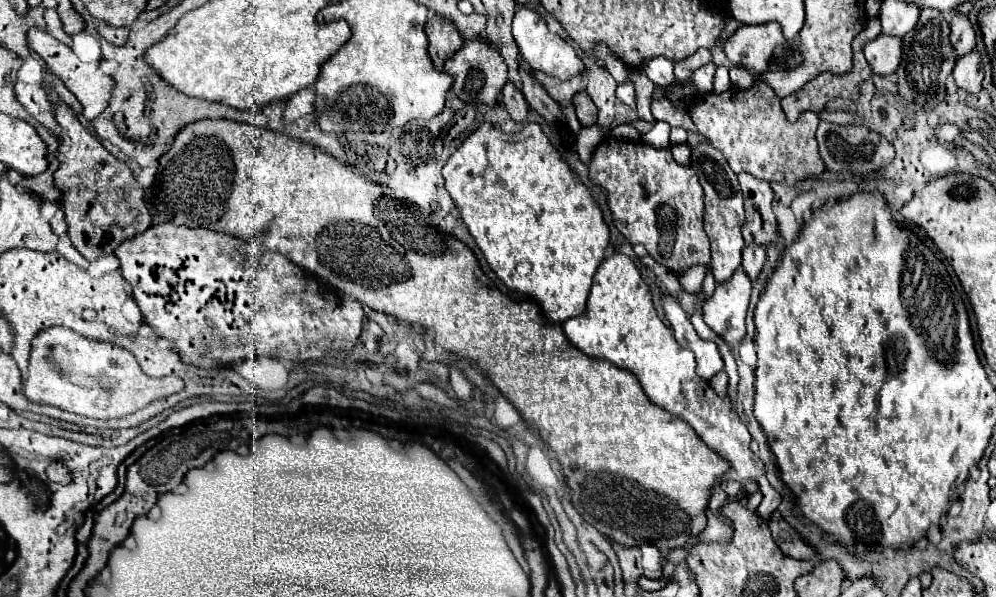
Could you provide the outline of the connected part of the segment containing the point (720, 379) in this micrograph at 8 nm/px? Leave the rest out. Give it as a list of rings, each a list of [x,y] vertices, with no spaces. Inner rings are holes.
[[[724,370],[716,374],[709,383],[718,396],[724,397],[726,395],[728,387],[728,377]]]

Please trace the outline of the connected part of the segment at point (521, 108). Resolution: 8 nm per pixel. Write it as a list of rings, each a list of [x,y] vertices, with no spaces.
[[[507,83],[503,87],[503,91],[501,91],[501,97],[503,97],[503,105],[509,111],[511,119],[515,123],[525,123],[527,121],[527,115],[529,115],[529,105],[523,99],[523,93],[515,85]]]

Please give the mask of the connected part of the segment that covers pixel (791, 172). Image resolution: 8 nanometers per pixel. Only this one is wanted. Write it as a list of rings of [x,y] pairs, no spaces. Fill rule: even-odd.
[[[755,81],[749,89],[731,87],[721,95],[707,93],[707,97],[695,97],[687,113],[699,133],[725,155],[735,173],[747,171],[767,183],[795,187],[799,181],[819,179],[825,171],[815,141],[819,117],[813,111],[805,111],[795,123],[787,121],[779,97],[761,81]]]

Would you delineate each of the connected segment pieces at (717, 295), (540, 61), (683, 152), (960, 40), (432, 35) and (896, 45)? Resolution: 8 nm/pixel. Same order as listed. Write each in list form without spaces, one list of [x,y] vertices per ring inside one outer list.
[[[739,269],[727,283],[723,283],[723,287],[715,287],[713,297],[703,307],[703,321],[729,345],[731,351],[735,351],[747,335],[745,315],[749,297],[751,281],[743,275],[743,269]]]
[[[517,7],[515,19],[513,19],[513,37],[517,41],[519,55],[531,67],[531,71],[541,71],[541,73],[545,73],[549,77],[555,77],[555,79],[571,79],[575,75],[585,73],[583,71],[585,65],[579,59],[577,51],[565,39],[551,33],[547,23],[535,11],[525,9],[525,7]]]
[[[673,145],[671,151],[673,151],[673,157],[677,163],[681,163],[681,165],[691,163],[691,149],[687,145]]]
[[[955,11],[949,13],[953,17],[953,21],[949,21],[951,27],[951,45],[955,47],[955,57],[959,59],[959,55],[963,55],[965,51],[971,51],[971,47],[975,47],[975,31],[969,23],[967,17],[959,17],[955,15]]]
[[[431,17],[425,25],[425,33],[429,39],[429,57],[435,65],[435,69],[443,69],[443,63],[459,51],[463,45],[463,39],[459,37],[455,25],[445,23],[441,17]]]
[[[879,35],[863,47],[863,53],[875,75],[891,75],[899,67],[901,39]]]

